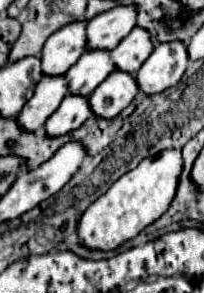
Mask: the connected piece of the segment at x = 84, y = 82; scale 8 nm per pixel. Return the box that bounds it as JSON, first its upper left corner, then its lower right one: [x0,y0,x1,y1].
[66,51,114,97]

